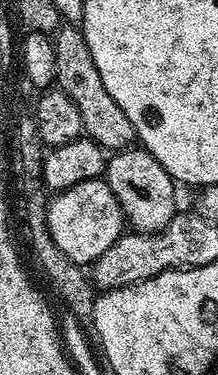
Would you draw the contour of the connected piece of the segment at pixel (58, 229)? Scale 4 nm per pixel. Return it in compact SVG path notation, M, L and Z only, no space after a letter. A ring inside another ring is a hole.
M104 178L83 181L79 185L71 185L71 189L56 192L48 200L46 209L46 225L49 227L50 237L54 243L71 259L73 263L80 265L92 264L94 259L98 259L106 249L111 249L111 245L126 230L125 215L121 212L119 201L115 193L111 193L108 183Z

